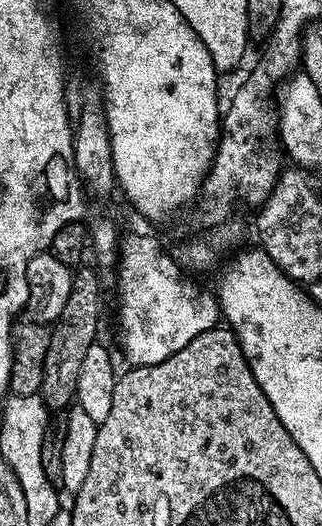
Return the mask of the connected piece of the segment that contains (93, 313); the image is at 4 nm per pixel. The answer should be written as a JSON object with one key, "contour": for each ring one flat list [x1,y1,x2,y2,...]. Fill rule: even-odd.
{"contour":[[83,265,74,272,72,293,61,310,59,319,51,327,49,353,45,353,45,377,41,381,43,402,52,412,62,412,72,406,77,389,77,376,81,373,81,365,85,361,85,353,97,341,95,335,99,331,99,306,103,303,103,295,99,292,99,279,95,271]]}

